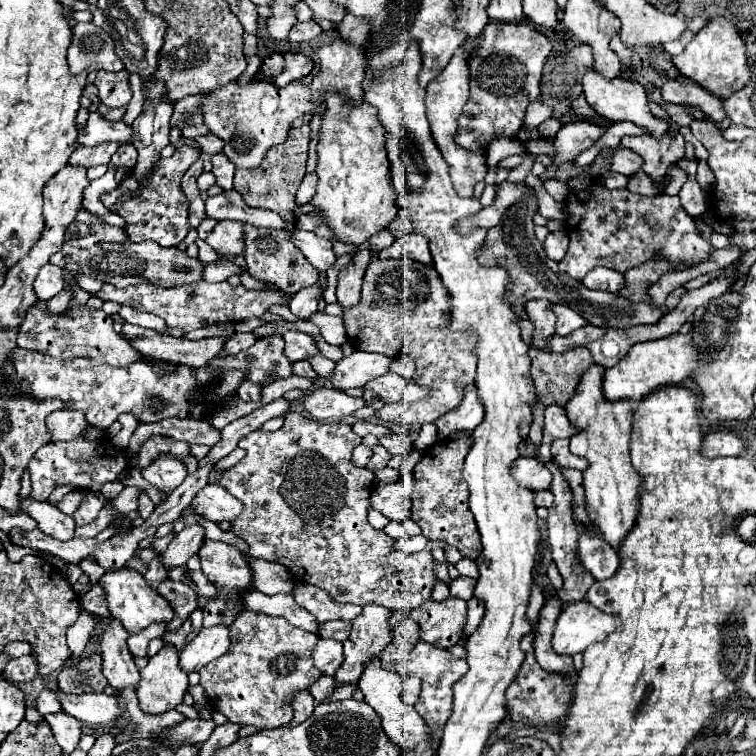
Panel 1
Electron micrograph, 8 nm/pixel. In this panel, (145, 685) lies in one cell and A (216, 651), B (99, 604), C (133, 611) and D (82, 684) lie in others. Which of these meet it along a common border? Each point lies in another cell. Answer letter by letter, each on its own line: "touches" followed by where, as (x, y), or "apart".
A: touches (179, 664)
B: apart
C: apart
D: apart

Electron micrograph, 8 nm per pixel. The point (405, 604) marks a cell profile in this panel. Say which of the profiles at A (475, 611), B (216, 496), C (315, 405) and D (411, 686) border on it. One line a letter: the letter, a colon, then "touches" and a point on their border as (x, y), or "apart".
A: apart
B: touches (234, 497)
C: touches (325, 421)
D: apart

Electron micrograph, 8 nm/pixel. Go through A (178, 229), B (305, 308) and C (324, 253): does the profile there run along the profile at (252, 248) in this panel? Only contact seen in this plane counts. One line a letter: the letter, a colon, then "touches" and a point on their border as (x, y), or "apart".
A: apart
B: touches (305, 286)
C: touches (303, 253)

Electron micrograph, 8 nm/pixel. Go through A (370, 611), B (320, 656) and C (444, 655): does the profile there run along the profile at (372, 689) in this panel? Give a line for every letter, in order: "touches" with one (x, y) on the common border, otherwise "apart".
A: touches (365, 663)
B: apart
C: touches (420, 715)

